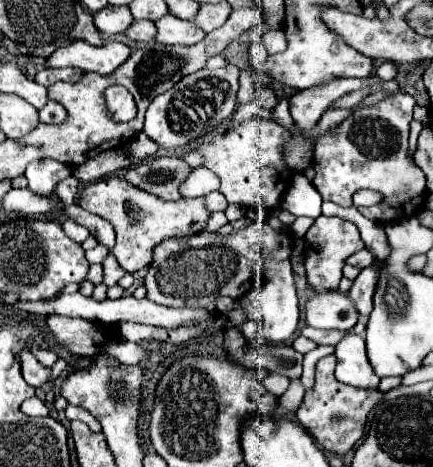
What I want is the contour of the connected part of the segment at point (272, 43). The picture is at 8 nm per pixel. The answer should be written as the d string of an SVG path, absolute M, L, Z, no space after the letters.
M271 30L263 36L263 42L265 42L265 48L269 54L277 54L277 52L283 52L287 48L287 38L285 38L285 32L283 30Z

